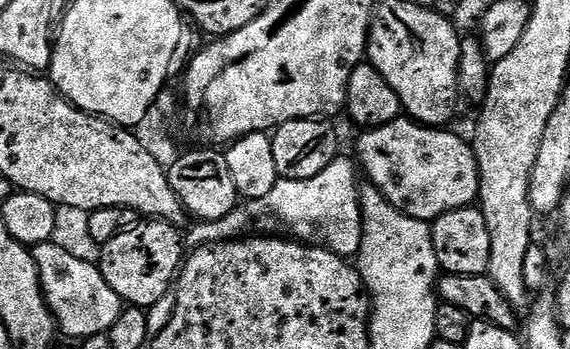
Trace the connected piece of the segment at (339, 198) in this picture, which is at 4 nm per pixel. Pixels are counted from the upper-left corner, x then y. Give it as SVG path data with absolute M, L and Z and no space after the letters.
M338 155L333 159L331 165L327 165L327 168L323 169L322 172L300 181L278 178L275 188L271 189L266 197L248 200L244 205L239 205L235 210L232 210L226 217L220 218L219 221L200 220L192 224L193 227L189 231L186 230L184 234L184 248L190 252L202 248L203 245L226 243L233 239L240 239L248 232L246 230L251 221L263 219L268 214L289 227L296 238L309 239L313 233L321 231L325 235L324 244L329 246L331 251L348 259L356 256L357 252L361 250L362 243L361 183L357 181L356 162L351 157L350 159L344 155Z

